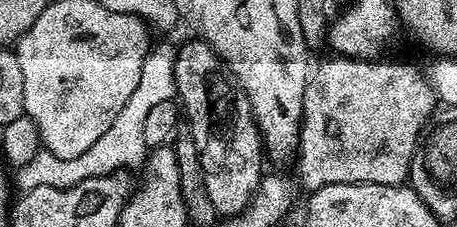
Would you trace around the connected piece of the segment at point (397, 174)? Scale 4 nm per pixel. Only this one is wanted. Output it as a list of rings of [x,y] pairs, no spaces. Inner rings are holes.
[[[331,56],[331,61],[326,61],[318,70],[309,74],[304,87],[304,107],[302,108],[302,130],[298,136],[296,162],[298,161],[298,181],[306,188],[313,191],[320,187],[328,187],[332,183],[352,183],[353,185],[400,185],[410,176],[410,164],[414,152],[421,141],[428,122],[436,112],[436,98],[427,74],[422,73],[414,65],[406,61],[382,61],[383,59],[363,59],[360,57]]]

